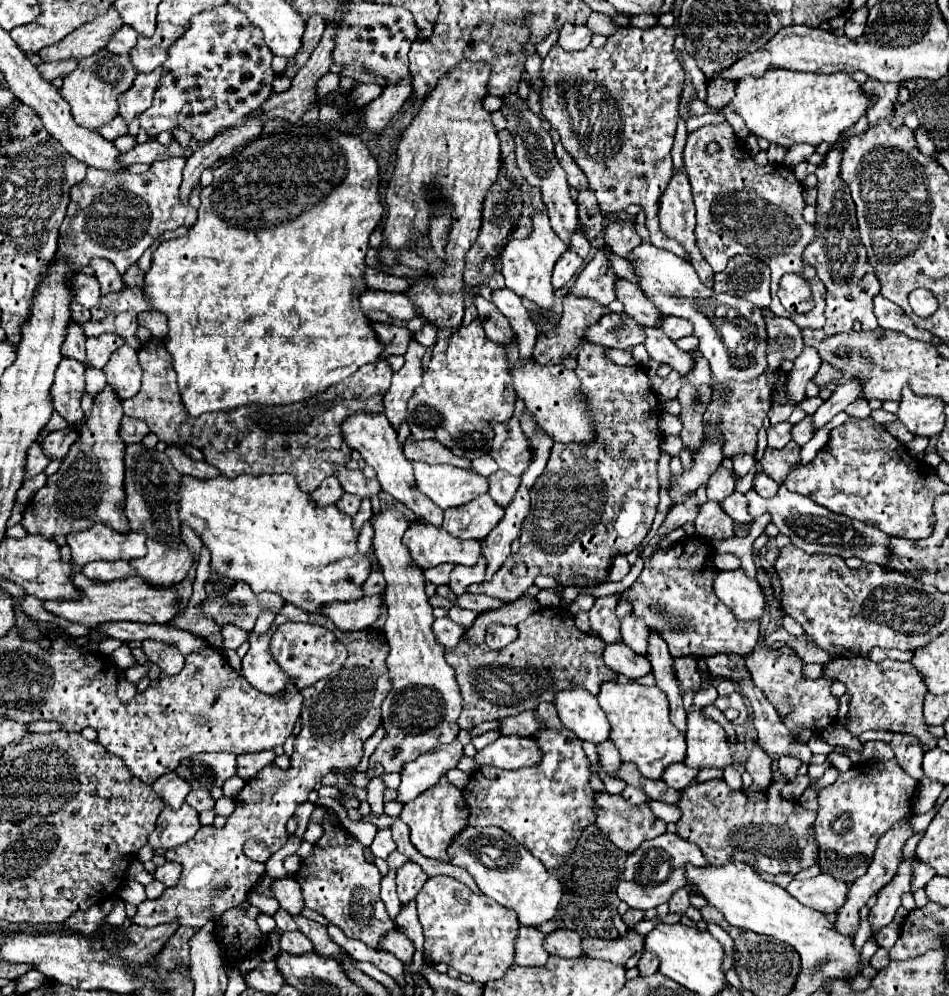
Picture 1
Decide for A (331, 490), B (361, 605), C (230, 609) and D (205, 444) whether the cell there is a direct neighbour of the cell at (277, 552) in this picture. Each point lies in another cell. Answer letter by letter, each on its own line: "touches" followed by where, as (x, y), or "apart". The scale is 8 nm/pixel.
A: touches (317, 504)
B: touches (338, 600)
C: touches (262, 592)
D: touches (267, 474)

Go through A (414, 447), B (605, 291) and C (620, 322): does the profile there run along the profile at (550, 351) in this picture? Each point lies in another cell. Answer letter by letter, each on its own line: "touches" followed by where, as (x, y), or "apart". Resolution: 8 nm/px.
A: apart
B: touches (588, 300)
C: touches (593, 323)

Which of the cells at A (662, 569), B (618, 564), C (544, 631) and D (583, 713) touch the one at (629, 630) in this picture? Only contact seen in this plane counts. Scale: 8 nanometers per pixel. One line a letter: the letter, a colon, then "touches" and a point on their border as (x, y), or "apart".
A: touches (641, 621)
B: apart
C: apart
D: apart

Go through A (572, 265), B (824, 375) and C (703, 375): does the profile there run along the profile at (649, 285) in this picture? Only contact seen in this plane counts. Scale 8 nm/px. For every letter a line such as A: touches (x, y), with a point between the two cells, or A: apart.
A: apart
B: apart
C: touches (708, 362)

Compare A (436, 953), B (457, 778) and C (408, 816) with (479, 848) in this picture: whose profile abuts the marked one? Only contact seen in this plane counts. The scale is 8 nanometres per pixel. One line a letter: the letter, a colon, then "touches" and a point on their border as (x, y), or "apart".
A: touches (503, 905)
B: apart
C: touches (451, 840)

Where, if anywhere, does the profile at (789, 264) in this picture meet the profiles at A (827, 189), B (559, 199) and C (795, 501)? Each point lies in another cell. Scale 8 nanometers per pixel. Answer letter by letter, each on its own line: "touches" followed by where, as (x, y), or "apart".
A: touches (817, 274)
B: apart
C: apart

